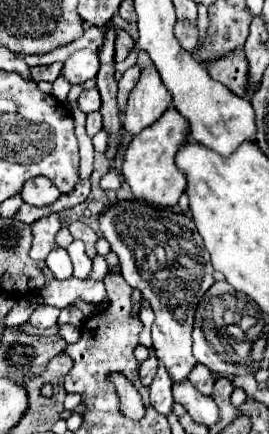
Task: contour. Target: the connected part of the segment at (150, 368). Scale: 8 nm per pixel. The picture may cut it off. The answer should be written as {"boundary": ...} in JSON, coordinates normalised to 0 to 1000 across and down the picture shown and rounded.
{"boundary":[[[550,802],[550,825],[520,839],[520,876],[535,880],[535,889],[558,889],[565,876],[580,871],[587,857],[587,825],[580,825],[580,806]]]}

